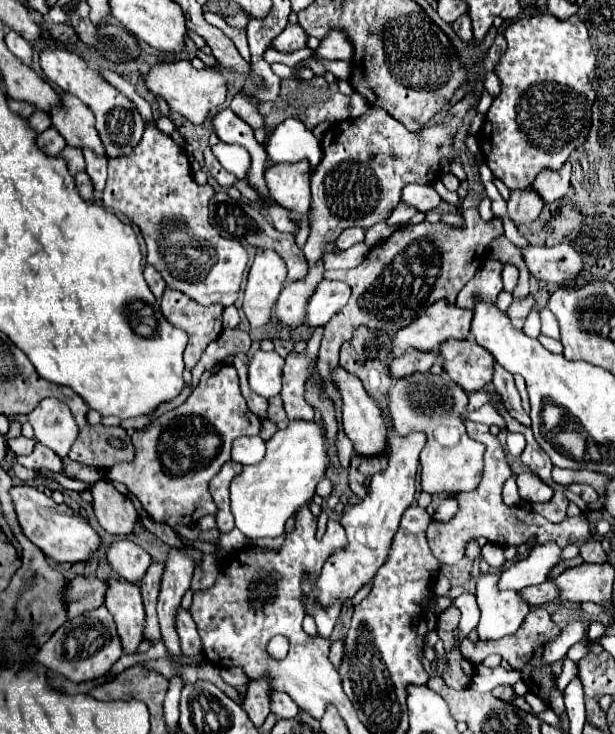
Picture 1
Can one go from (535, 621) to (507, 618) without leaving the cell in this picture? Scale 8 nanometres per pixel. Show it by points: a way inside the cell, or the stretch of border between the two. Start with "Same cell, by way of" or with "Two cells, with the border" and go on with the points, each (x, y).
Two cells, with the border (491, 641), (515, 634), (516, 630), (522, 625), (522, 622), (524, 622), (524, 618), (530, 613), (531, 607)

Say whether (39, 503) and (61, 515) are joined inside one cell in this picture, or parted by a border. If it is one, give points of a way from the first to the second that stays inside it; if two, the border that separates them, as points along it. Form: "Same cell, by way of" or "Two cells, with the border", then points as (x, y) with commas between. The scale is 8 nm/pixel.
Same cell, by way of (48, 513)

